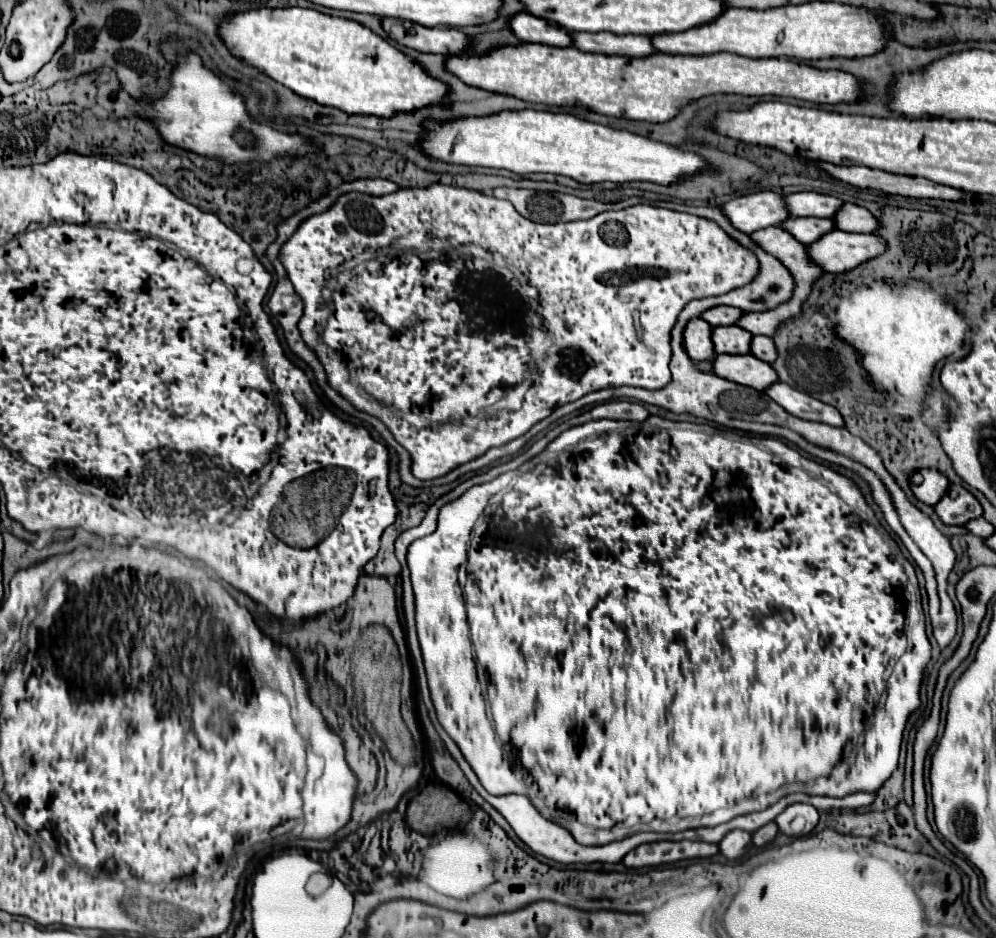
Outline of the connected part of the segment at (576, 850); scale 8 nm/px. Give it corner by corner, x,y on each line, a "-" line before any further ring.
438,726
436,732
438,732
438,736
442,738
442,742
444,742
444,746
448,748
448,752
452,754
452,758
454,758
454,760
458,762
458,766
462,768
462,772
464,772
464,776
468,778
468,782
472,784
472,788
508,820
508,824
512,826
512,830
516,832
516,836
518,836
532,852
542,854
542,856
546,856
546,858
550,858
550,860
556,860
556,862
562,862
562,864
574,864
574,862
586,862
586,864
590,864
590,862
620,862
630,850
634,850
636,846
640,846
640,844
644,844
644,842
656,842
656,840
666,840
666,838
668,838
668,840
684,840
684,838
686,838
686,832
678,832
678,834
640,832
640,834
634,834
634,836
624,838
624,840
620,840
620,842
610,842
610,844
606,844
606,846
582,846
582,844
578,844
578,842
570,836
568,830
564,830
562,826
556,826
556,824
548,822
548,820
530,804
530,800
528,800
526,796
522,796
522,794
492,796
492,794
488,794
488,792
478,784
476,774
472,772
472,768
468,766
468,762
466,762
464,756
460,754
458,746
448,738
448,734
444,734
442,726

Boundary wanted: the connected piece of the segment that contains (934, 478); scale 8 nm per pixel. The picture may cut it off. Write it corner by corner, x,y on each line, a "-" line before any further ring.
920,470
920,474
924,476
924,482
920,486
912,486
912,492
914,492
916,500
920,500
928,506
936,506
936,502
944,496
942,492
948,490
950,482
938,470

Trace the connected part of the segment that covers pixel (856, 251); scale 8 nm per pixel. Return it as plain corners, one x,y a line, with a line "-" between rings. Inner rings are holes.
832,230
806,246
810,262
820,266
824,272
840,274
852,270
868,258
876,258
884,252
884,240
872,234
850,234

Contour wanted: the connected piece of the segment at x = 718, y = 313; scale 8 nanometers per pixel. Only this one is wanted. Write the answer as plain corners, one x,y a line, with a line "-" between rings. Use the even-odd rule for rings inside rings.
714,306
706,312
700,314
702,320
706,320
710,326
730,326
736,322
736,318
740,318
740,310
730,308
730,306

